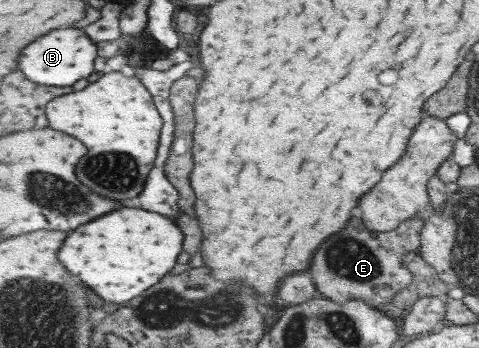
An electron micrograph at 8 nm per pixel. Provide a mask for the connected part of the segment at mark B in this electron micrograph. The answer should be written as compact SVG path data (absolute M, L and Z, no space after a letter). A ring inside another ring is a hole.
M74 26L61 27L45 36L38 37L35 44L29 44L19 60L25 76L37 84L45 86L73 86L75 82L89 78L95 72L97 42L85 34L83 29Z

